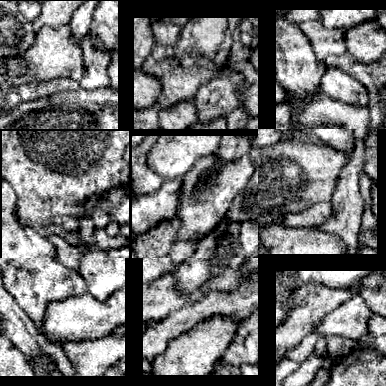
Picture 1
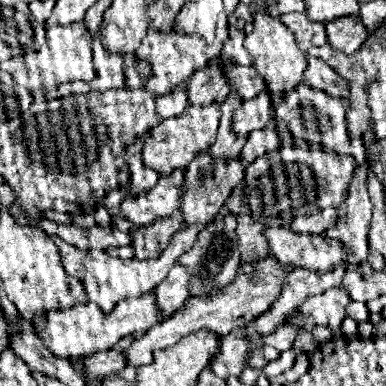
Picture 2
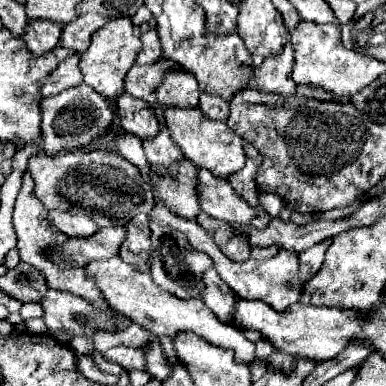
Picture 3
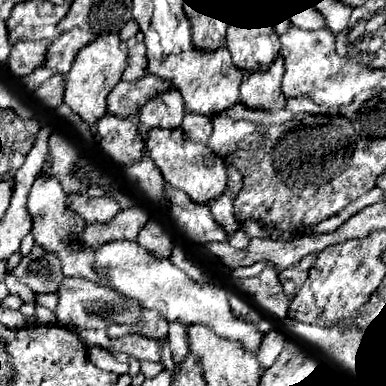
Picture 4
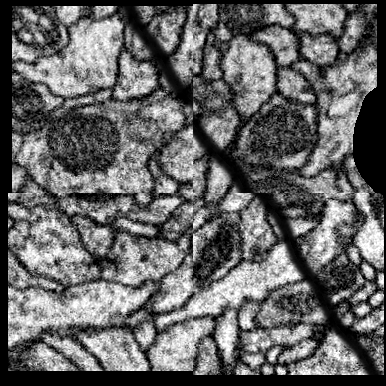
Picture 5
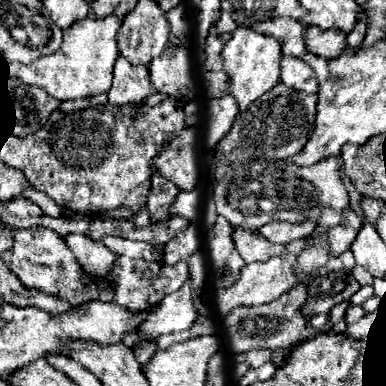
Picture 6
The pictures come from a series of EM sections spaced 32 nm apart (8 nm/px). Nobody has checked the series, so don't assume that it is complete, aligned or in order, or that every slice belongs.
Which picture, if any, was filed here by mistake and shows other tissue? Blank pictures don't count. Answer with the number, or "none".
none

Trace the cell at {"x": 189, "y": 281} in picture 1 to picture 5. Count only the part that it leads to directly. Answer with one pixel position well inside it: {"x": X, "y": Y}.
{"x": 177, "y": 289}

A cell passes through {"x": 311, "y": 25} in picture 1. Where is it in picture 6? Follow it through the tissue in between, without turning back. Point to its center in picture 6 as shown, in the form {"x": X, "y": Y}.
{"x": 290, "y": 33}

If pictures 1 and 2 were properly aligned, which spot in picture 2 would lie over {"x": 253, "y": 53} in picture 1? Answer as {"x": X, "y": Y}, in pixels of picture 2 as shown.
{"x": 248, "y": 35}

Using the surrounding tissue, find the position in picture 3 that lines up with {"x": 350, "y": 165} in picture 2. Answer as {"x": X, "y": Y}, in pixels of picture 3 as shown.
{"x": 35, "y": 165}

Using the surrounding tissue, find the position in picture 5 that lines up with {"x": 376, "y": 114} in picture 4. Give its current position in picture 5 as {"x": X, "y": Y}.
{"x": 26, "y": 104}

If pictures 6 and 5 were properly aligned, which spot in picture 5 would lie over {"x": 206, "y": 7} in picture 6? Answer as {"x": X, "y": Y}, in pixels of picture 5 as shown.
{"x": 204, "y": 18}

